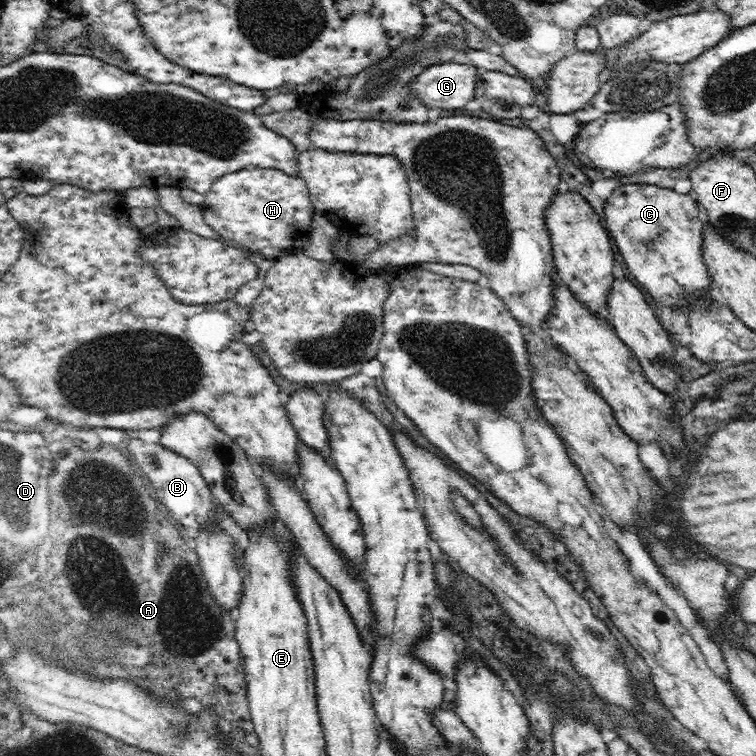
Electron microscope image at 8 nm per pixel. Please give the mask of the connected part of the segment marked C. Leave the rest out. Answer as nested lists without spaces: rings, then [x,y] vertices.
[[[645,183],[616,187],[604,202],[608,233],[617,242],[628,269],[657,304],[676,308],[690,294],[717,293],[702,260],[702,226],[697,199],[693,194],[679,194],[672,188]]]

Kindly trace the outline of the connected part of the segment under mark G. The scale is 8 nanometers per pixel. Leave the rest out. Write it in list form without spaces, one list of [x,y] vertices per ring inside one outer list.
[[[461,58],[433,64],[414,77],[409,87],[432,112],[436,108],[463,108],[473,99],[477,70],[473,64]]]

